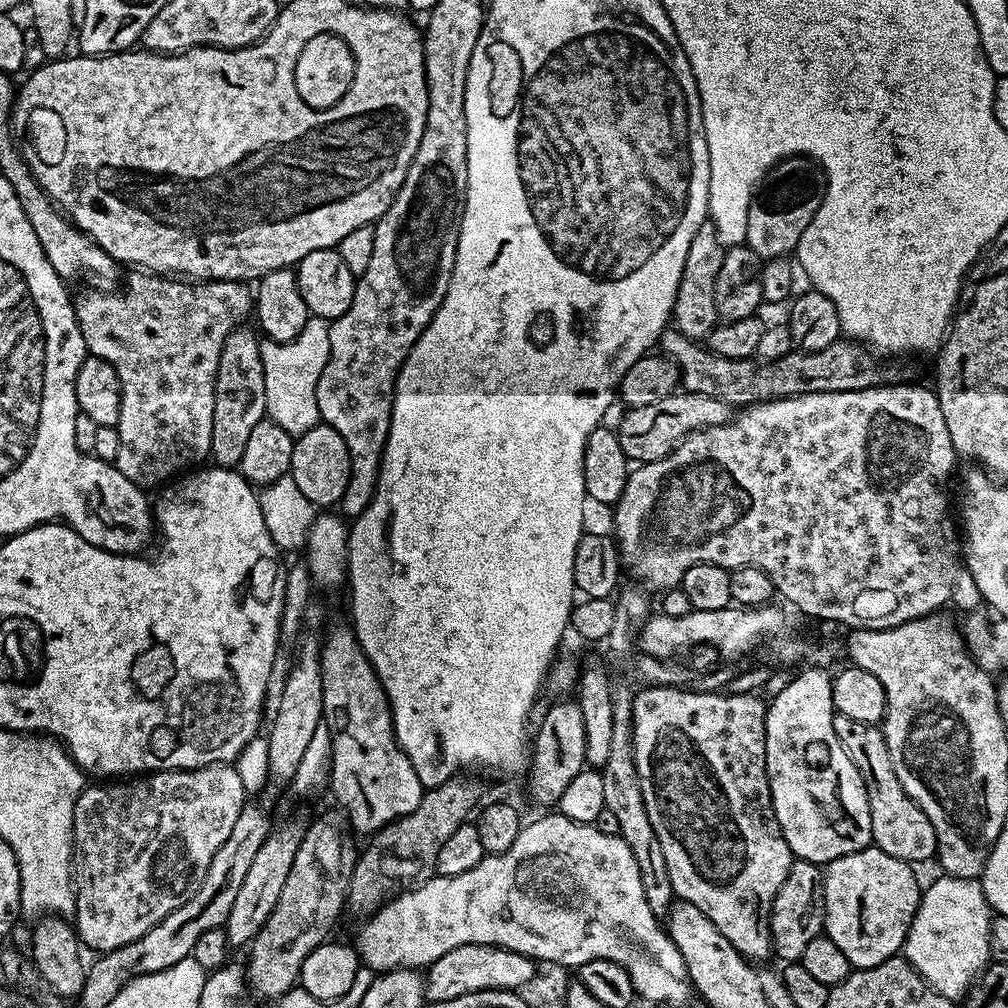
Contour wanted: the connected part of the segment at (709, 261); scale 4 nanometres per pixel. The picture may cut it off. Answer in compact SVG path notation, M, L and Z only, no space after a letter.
M711 222L698 226L694 242L690 242L690 250L686 250L686 266L682 266L671 323L677 332L693 342L707 341L708 335L716 329L718 317L714 306L714 282L718 282L718 270L722 270L725 251L726 246L720 241L716 226Z

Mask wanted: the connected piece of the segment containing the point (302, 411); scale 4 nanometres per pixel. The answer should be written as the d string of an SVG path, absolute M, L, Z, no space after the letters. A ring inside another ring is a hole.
M309 315L302 334L285 344L265 339L260 345L266 378L267 419L274 421L294 438L321 423L318 410L318 378L330 358L330 323L320 316Z

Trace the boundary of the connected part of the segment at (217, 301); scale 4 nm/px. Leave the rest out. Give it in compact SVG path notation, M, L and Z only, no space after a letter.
M136 270L131 274L133 276L129 278L124 292L84 292L80 297L78 295L75 297L74 307L78 318L78 326L82 330L82 338L84 339L87 355L97 356L106 362L110 362L110 366L114 366L114 370L118 374L120 413L118 414L118 422L115 429L120 439L120 449L118 450L118 458L114 461L115 466L122 474L126 474L126 478L130 478L130 482L134 482L139 488L151 490L155 484L160 484L159 486L167 485L173 478L187 473L193 465L203 465L209 459L212 451L210 438L214 430L216 371L222 358L222 346L226 342L228 335L232 333L232 329L243 325L247 321L244 320L247 316L249 319L250 313L254 308L254 296L249 289L247 292L244 289L247 287L238 280L189 282L184 278L169 278L164 274L149 274L143 270Z

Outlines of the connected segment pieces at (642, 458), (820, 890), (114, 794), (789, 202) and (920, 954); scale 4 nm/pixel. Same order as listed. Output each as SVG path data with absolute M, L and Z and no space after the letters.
M677 390L671 396L658 402L650 402L650 406L628 408L620 420L618 435L620 445L629 461L637 465L649 464L658 458L666 458L688 435L710 426L722 426L732 419L734 412L729 404L718 398L706 398L704 394L694 394Z
M793 859L786 882L782 882L772 911L767 913L766 927L772 937L773 953L784 962L799 962L806 945L824 932L824 874L817 865L809 860Z
M221 762L211 764L205 768L181 768L179 770L165 770L151 774L140 774L135 778L116 778L111 782L89 783L84 792L78 798L74 806L74 826L72 827L72 886L76 897L76 911L74 913L74 927L76 934L80 938L80 943L85 949L93 948L93 953L103 954L113 952L116 948L126 946L142 934L146 934L166 914L178 910L195 894L202 878L206 878L206 870L210 862L214 859L214 854L218 854L218 846L226 842L230 829L234 827L234 822L238 822L238 814L243 810L246 803L246 789L242 778L237 774L235 767L231 763Z
M788 156L770 169L753 195L746 218L744 244L761 261L779 256L791 257L800 247L800 239L810 222L825 207L828 178L824 169L806 156Z
M940 874L940 877L929 888L927 885L923 889L920 909L916 911L912 919L908 936L904 940L902 955L916 967L920 977L931 988L936 992L941 992L946 998L959 1001L969 995L970 989L977 983L978 977L990 963L990 933L993 919L994 913L988 906L988 899L984 897L984 885L979 879L967 880Z

